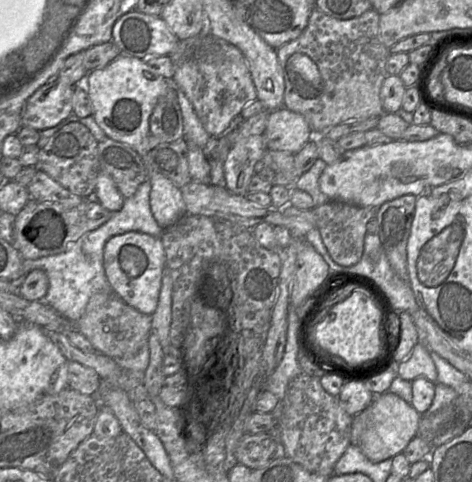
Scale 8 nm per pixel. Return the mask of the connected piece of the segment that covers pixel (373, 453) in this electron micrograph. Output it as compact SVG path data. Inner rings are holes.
M389 391L374 395L371 404L357 415L361 425L360 449L370 461L375 463L402 453L417 435L422 416L411 404Z

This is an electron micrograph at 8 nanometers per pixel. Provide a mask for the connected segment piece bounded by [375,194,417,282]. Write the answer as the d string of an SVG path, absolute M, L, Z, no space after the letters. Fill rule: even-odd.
M408 194L383 203L376 209L378 236L392 270L408 282L407 242L417 196Z

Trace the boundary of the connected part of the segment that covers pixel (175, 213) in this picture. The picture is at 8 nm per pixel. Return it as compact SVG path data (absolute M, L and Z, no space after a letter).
M146 167L151 184L150 208L158 225L167 229L186 215L186 206L179 188L161 173Z

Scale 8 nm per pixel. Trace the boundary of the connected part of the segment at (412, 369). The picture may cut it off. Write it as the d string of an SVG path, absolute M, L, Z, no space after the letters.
M418 342L410 355L396 364L397 375L405 380L425 377L431 382L437 382L436 366L430 356L430 350L423 342Z

